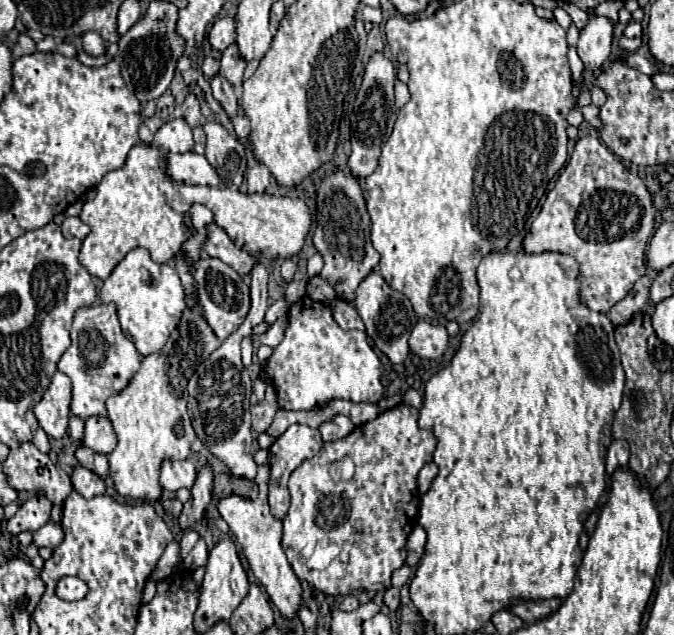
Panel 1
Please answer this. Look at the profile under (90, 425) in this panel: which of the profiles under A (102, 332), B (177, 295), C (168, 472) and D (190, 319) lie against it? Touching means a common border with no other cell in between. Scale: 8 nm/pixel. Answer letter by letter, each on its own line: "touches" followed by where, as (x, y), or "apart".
A: touches (96, 415)
B: apart
C: apart
D: touches (113, 433)

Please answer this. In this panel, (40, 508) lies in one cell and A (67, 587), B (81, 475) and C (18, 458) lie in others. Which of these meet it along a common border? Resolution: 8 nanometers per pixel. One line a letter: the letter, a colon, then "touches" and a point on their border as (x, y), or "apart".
A: apart
B: apart
C: touches (46, 496)

